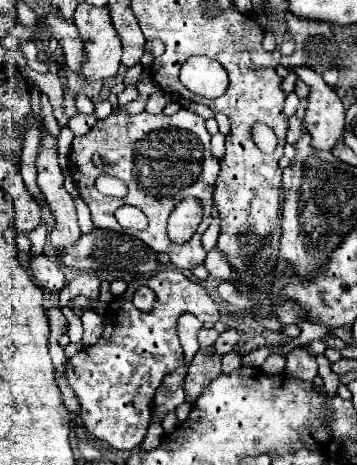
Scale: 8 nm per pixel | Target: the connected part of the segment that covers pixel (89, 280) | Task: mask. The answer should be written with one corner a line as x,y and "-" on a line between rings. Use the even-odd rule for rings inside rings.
81,272
81,274
77,274
77,276
61,290
61,300
59,300
59,302
65,306
69,298
79,296
79,294
89,296
89,298
91,298
91,308
95,308
95,300
97,300
97,296
99,296
99,278
97,278
95,274
91,274
91,272

